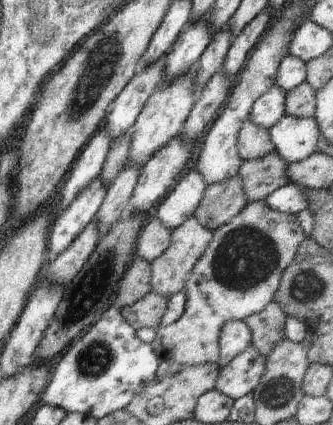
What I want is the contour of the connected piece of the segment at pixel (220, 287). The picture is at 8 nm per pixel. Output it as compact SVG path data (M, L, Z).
M262 200L248 203L246 208L242 208L228 224L223 224L213 231L212 242L198 259L186 281L184 290L186 310L182 318L174 324L158 328L158 338L151 344L154 352L157 352L164 361L174 361L182 365L217 363L222 326L230 320L244 321L244 318L262 312L270 302L274 301L282 272L294 260L300 244L306 237L294 214L272 210Z

